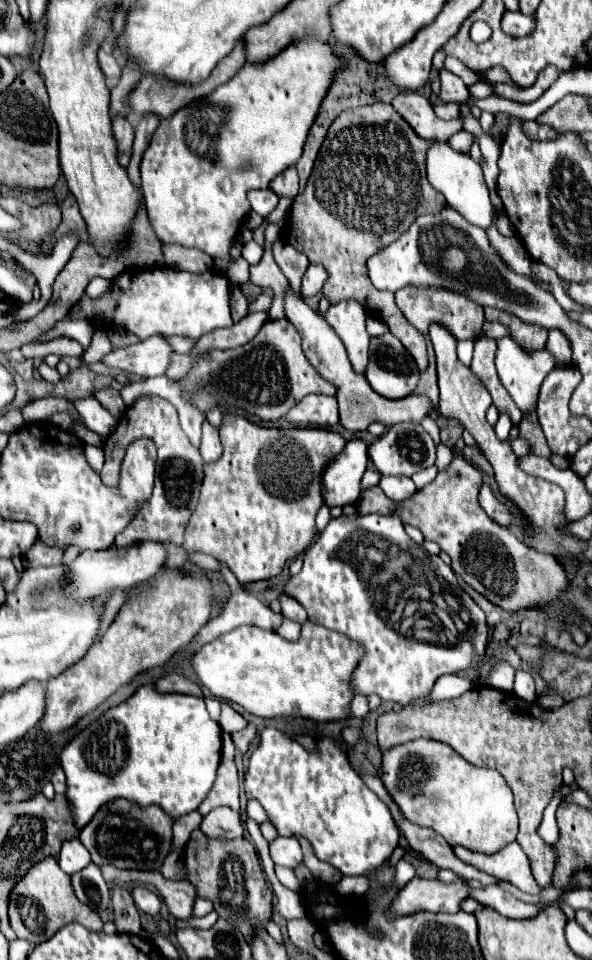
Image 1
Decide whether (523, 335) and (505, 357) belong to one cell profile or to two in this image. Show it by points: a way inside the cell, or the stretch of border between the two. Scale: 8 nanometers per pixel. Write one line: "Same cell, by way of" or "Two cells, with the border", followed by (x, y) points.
Two cells, with the border (509, 336), (522, 349), (525, 349), (527, 352), (543, 351), (546, 348)

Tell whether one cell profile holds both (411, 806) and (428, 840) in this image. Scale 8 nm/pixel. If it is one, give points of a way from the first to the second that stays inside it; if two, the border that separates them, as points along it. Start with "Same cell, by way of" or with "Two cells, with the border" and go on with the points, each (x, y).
Two cells, with the border (381, 777), (388, 793), (398, 804), (402, 813), (412, 823), (417, 823), (422, 827), (429, 827), (436, 831), (436, 833), (439, 833), (453, 849)

